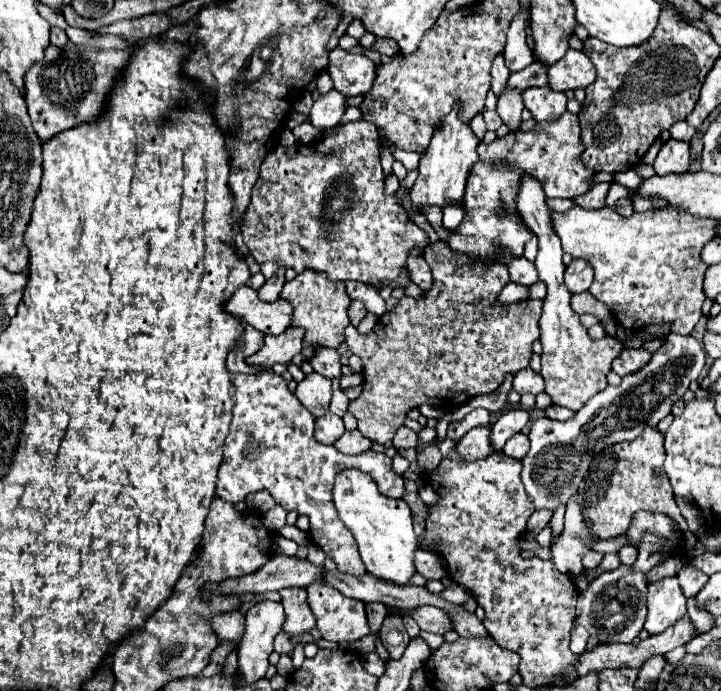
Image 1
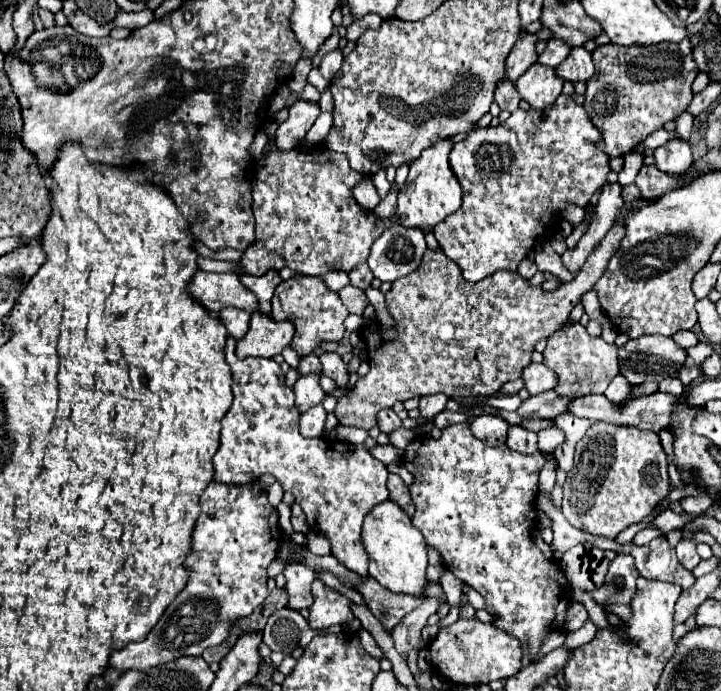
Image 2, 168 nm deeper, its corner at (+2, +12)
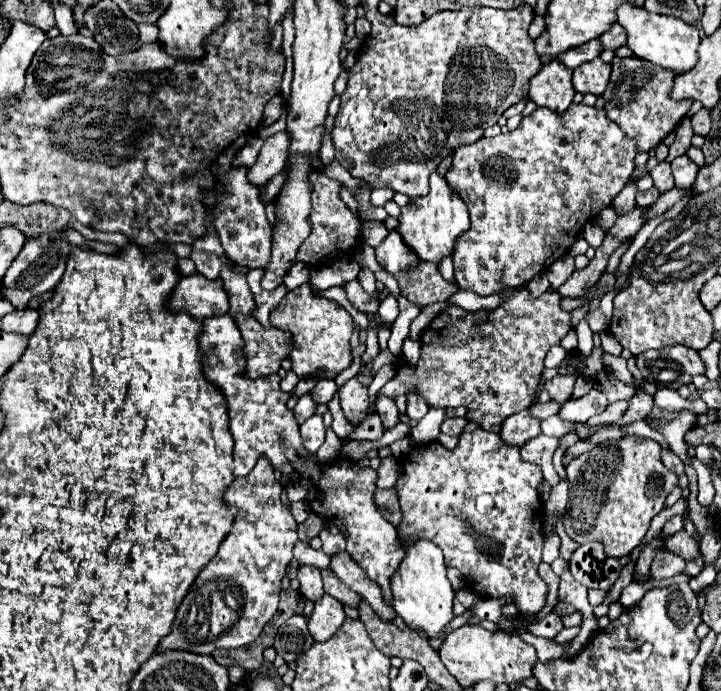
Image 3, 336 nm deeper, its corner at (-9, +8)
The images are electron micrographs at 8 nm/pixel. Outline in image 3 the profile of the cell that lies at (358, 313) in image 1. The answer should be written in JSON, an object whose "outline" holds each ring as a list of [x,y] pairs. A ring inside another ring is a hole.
{"outline":[[[358,280],[344,284],[344,290],[346,290],[346,298],[350,300],[350,304],[354,308],[358,308],[362,312],[378,312],[378,300],[372,298],[370,294],[366,294]]]}

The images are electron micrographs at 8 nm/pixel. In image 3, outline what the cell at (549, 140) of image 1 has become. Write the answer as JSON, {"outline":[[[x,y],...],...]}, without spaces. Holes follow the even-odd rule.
{"outline":[[[570,104],[564,114],[556,114],[548,108],[536,108],[530,116],[522,118],[522,122],[516,130],[512,130],[508,134],[494,136],[494,138],[480,138],[474,144],[466,144],[466,146],[456,148],[454,154],[452,154],[452,164],[450,164],[444,178],[448,180],[448,186],[452,188],[452,192],[456,192],[464,200],[464,204],[470,212],[470,230],[464,232],[464,236],[456,242],[456,250],[454,250],[454,256],[452,256],[458,288],[460,290],[472,290],[480,296],[490,296],[490,294],[498,294],[506,288],[524,286],[534,276],[544,274],[552,266],[552,262],[556,262],[560,256],[568,254],[572,244],[580,238],[580,230],[584,228],[584,224],[588,220],[596,218],[606,206],[610,206],[614,196],[624,188],[624,184],[628,182],[628,178],[634,170],[634,156],[636,156],[636,144],[632,144],[632,140],[628,140],[624,136],[624,132],[620,132],[620,126],[612,124],[612,120],[608,120],[604,110],[590,108],[586,104]]]}

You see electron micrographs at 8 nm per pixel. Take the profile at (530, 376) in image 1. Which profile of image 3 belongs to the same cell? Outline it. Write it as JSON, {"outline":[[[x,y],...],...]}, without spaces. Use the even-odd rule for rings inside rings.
{"outline":[[[558,374],[558,376],[554,376],[552,380],[546,380],[544,388],[550,392],[552,400],[556,400],[556,402],[566,402],[566,400],[572,396],[574,382],[576,382],[576,376]]]}

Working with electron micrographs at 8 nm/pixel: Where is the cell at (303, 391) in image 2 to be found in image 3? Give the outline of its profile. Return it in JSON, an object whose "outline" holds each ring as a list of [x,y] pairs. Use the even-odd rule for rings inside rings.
{"outline":[[[304,394],[304,396],[298,400],[298,404],[294,406],[294,416],[296,416],[296,422],[298,422],[298,424],[306,422],[306,420],[314,414],[314,408],[316,408],[314,400],[312,400],[308,394]]]}

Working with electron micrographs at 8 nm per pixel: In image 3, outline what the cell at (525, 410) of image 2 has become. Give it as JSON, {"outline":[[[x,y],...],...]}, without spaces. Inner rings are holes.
{"outline":[[[592,388],[586,396],[578,398],[578,400],[568,400],[564,402],[562,410],[560,410],[560,418],[566,422],[586,422],[590,416],[600,414],[604,408],[608,406],[608,398],[604,392]]]}

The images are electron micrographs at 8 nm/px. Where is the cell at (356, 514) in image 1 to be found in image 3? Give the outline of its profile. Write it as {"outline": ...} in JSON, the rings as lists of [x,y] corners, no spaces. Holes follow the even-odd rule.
{"outline":[[[418,540],[412,546],[404,544],[404,550],[406,556],[398,566],[396,574],[392,576],[392,594],[394,594],[392,608],[406,622],[408,628],[420,630],[428,638],[442,638],[446,626],[454,618],[452,610],[454,590],[450,586],[450,580],[446,578],[446,564],[442,550],[428,540]]]}

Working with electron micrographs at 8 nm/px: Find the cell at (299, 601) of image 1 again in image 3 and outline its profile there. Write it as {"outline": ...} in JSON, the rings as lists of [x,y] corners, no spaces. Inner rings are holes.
{"outline":[[[300,566],[298,570],[298,580],[300,580],[300,592],[316,602],[322,598],[324,590],[322,590],[322,576],[320,576],[320,570],[316,566]]]}

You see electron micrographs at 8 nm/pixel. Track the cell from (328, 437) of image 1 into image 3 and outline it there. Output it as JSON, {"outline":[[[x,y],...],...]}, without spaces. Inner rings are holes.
{"outline":[[[312,416],[308,418],[302,426],[300,426],[300,436],[302,436],[302,444],[308,452],[316,454],[318,448],[322,446],[324,442],[324,422],[322,422],[322,416]]]}

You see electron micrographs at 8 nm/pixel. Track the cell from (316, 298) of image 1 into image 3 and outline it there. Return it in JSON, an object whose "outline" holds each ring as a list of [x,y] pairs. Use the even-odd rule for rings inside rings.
{"outline":[[[302,284],[290,290],[276,306],[276,310],[270,312],[270,322],[274,328],[292,334],[292,350],[288,358],[292,362],[292,372],[296,372],[298,378],[308,380],[318,376],[318,372],[322,372],[322,378],[334,380],[342,370],[346,370],[352,364],[350,354],[350,334],[354,330],[352,316],[334,300],[314,294],[310,284]]]}

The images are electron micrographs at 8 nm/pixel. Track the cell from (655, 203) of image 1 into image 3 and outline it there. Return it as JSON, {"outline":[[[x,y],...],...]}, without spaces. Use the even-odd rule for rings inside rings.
{"outline":[[[658,162],[658,166],[650,172],[650,176],[654,178],[654,186],[660,192],[666,192],[666,190],[674,188],[674,176],[672,176],[672,170],[670,170],[668,162]]]}

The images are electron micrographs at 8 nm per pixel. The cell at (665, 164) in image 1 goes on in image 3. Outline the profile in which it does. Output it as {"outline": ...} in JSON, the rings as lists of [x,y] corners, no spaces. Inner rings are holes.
{"outline":[[[680,156],[672,160],[672,172],[676,178],[676,188],[692,188],[696,174],[698,174],[698,166],[688,158],[688,156]]]}

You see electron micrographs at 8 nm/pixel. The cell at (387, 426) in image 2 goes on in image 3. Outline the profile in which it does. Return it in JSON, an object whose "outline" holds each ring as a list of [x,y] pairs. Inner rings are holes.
{"outline":[[[378,396],[376,408],[378,408],[378,416],[382,418],[384,428],[394,428],[398,424],[398,408],[396,408],[396,404],[394,404],[392,398]]]}

